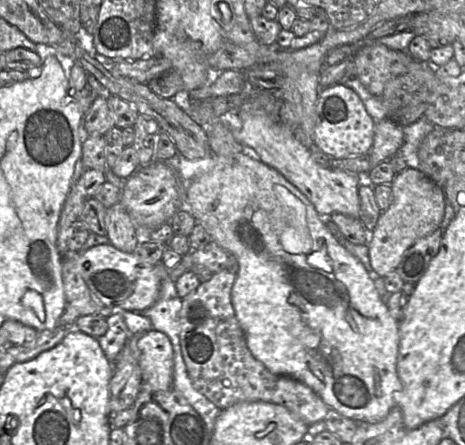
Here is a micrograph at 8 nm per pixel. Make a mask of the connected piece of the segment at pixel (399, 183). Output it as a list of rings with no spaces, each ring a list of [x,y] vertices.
[[[407,167],[396,174],[391,187],[391,205],[381,212],[368,242],[371,266],[381,277],[396,270],[404,253],[416,240],[439,228],[445,214],[446,196],[443,188],[420,170]]]

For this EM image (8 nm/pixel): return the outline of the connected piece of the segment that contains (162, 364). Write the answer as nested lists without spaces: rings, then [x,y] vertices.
[[[155,329],[138,339],[139,360],[144,390],[164,391],[173,388],[174,356],[169,337]]]

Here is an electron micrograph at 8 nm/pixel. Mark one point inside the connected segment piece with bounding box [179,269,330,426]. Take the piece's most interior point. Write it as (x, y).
(221, 367)

